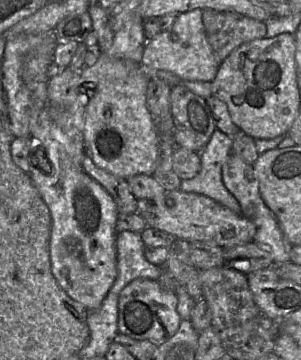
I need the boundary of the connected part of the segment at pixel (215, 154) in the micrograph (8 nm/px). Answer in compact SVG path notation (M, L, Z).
M216 129L206 147L199 154L200 171L192 179L181 180L180 189L177 190L204 195L234 213L242 214L238 201L222 181L222 167L232 153L232 138Z

